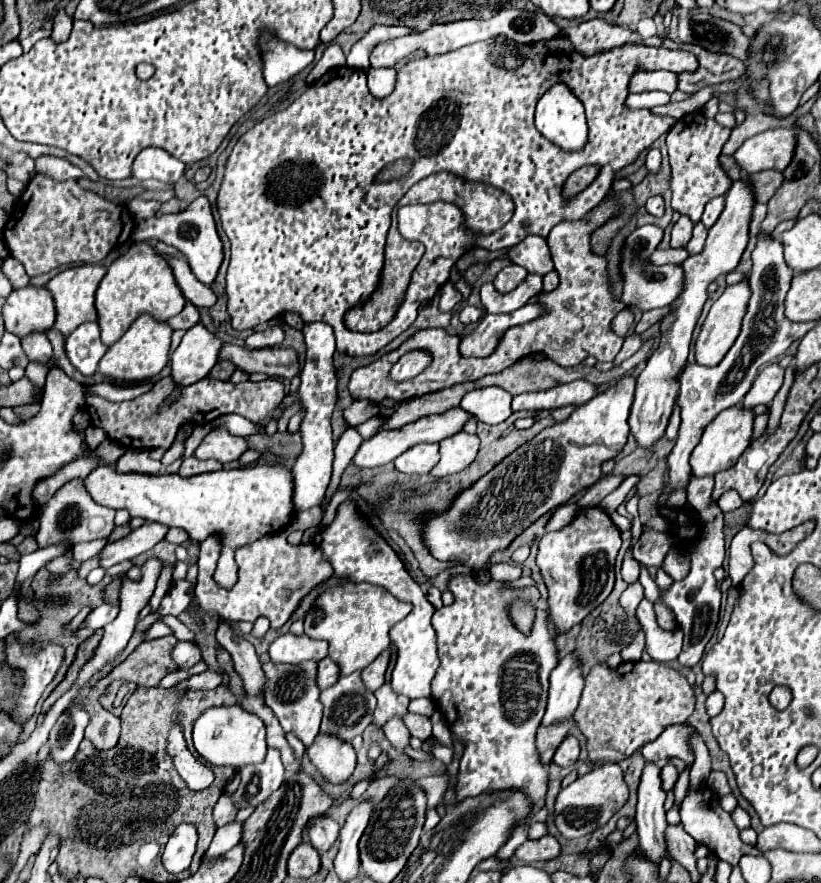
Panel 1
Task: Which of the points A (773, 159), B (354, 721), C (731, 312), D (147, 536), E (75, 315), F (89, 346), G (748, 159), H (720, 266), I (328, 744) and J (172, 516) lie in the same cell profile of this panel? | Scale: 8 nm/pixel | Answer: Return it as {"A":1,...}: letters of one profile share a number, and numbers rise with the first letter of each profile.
{"A":1,"B":2,"C":3,"D":4,"E":5,"F":6,"G":1,"H":7,"I":8,"J":9}

